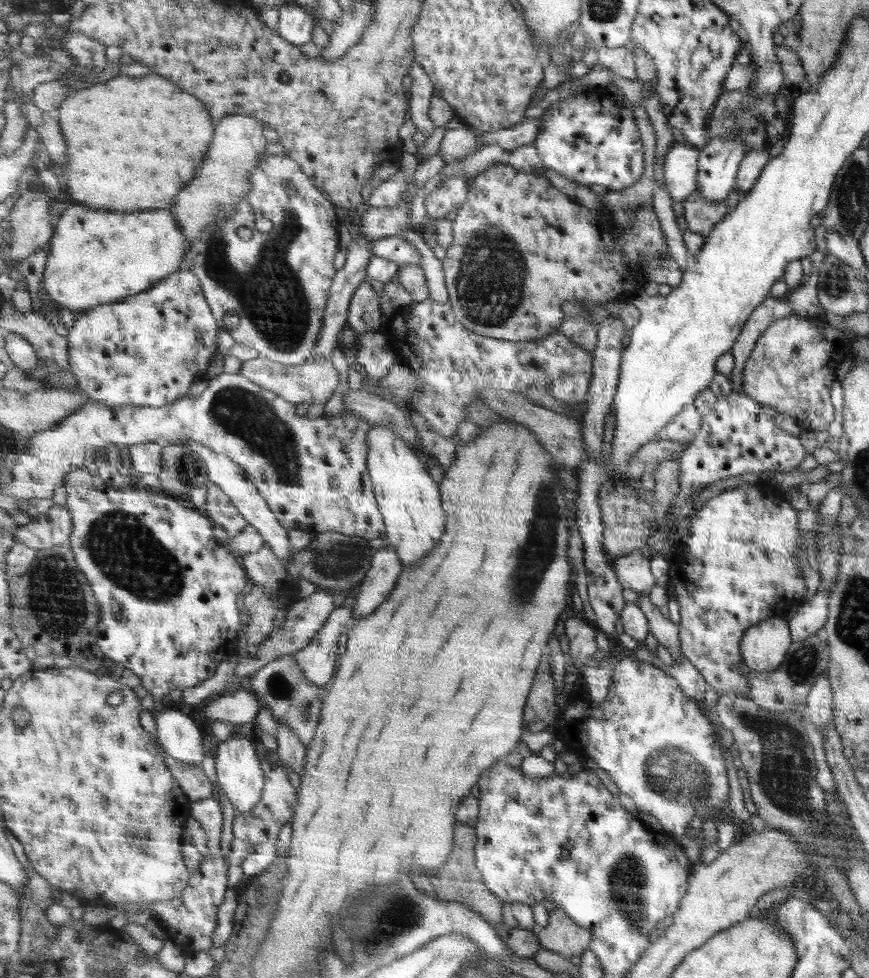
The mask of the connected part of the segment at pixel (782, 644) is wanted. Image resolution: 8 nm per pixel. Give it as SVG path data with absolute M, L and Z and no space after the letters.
M771 618L749 628L741 642L743 664L757 674L771 674L783 664L783 656L789 646L787 622L781 618Z

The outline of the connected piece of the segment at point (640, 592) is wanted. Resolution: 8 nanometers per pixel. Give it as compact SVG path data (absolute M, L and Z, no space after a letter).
M631 552L625 558L613 558L613 572L623 588L637 592L637 596L649 596L655 588L655 576L651 574L651 564L641 552Z

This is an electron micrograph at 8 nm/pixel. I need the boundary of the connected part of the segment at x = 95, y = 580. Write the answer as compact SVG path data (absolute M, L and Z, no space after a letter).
M77 466L75 470L71 470L71 474L67 474L65 478L65 492L67 492L67 502L65 508L71 510L73 516L73 534L69 540L69 546L75 550L77 554L77 562L83 568L83 572L87 574L87 580L91 582L91 588L95 590L95 596L99 598L99 604L103 606L103 620L99 622L99 650L103 650L111 660L131 668L135 674L139 674L143 678L143 686L151 692L151 696L159 696L163 698L165 694L169 694L171 690L185 690L191 686L201 684L203 680L211 678L217 672L217 666L223 660L229 660L231 656L235 656L237 646L241 636L239 636L239 628L241 624L241 604L243 598L241 594L247 588L247 568L245 562L239 564L237 562L237 552L231 552L229 548L223 548L219 544L219 540L215 538L215 522L211 518L201 516L197 510L185 508L181 504L181 500L177 500L175 496L161 496L161 494L153 494L149 492L149 488L135 488L125 484L123 488L115 488L109 486L107 482L103 482L95 472L89 474L85 468Z

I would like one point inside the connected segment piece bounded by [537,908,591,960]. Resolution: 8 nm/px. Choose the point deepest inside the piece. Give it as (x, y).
(562, 936)

